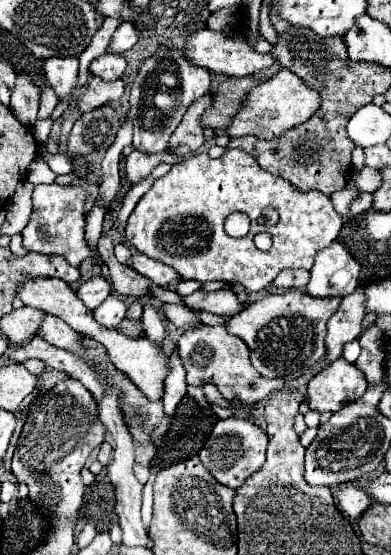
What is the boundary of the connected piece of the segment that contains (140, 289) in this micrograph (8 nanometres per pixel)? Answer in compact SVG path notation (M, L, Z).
M101 236L97 248L99 248L99 254L101 254L105 266L109 268L109 280L111 280L111 286L113 286L113 290L117 294L135 296L139 300L151 296L151 292L149 292L149 284L151 282L145 280L145 276L141 276L133 268L117 262L117 258L113 254L113 242L111 242L111 238Z

